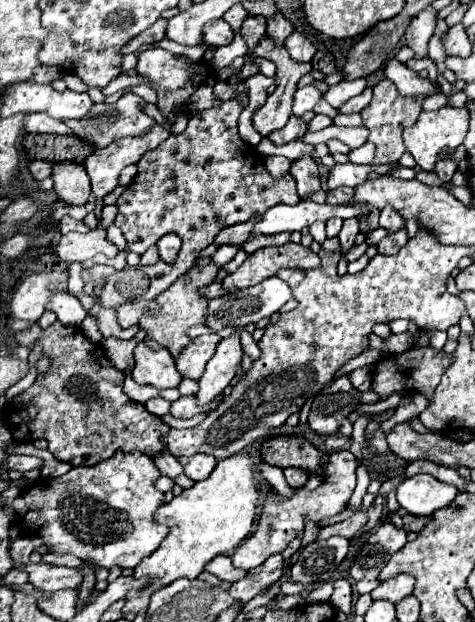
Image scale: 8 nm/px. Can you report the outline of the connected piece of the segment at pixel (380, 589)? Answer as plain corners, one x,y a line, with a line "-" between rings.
399,574
387,582
381,582
371,592
371,596
373,596
373,600
387,600
387,602
399,604
399,600
413,594
413,586
415,586
415,578
411,578
409,574

